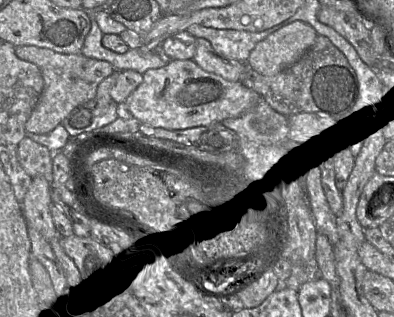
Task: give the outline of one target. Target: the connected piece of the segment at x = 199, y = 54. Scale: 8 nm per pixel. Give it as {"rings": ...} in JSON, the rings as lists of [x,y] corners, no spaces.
{"rings":[[[197,38],[193,60],[205,71],[215,73],[229,81],[242,82],[244,63],[230,59],[214,50],[204,38]]]}

